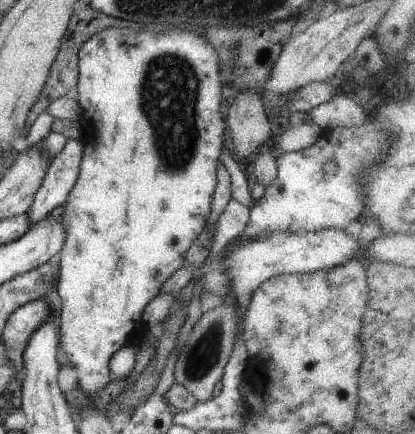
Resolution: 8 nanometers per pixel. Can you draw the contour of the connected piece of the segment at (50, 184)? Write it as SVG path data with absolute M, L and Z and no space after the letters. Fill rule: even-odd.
M68 140L61 153L50 162L26 214L30 226L48 218L55 208L65 203L77 183L83 154L82 140Z

